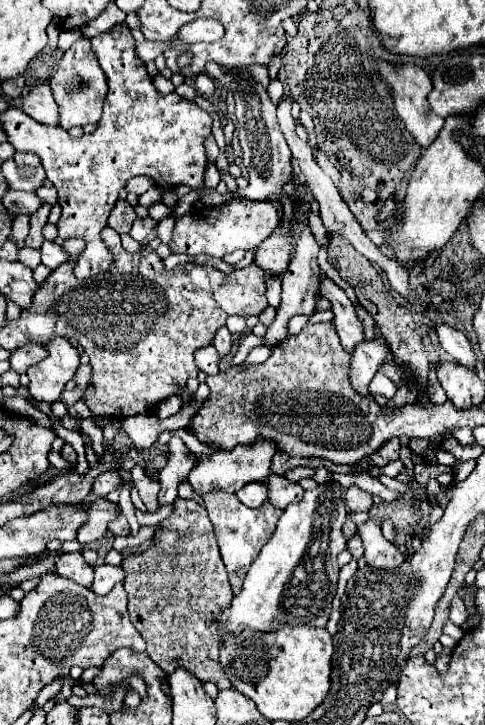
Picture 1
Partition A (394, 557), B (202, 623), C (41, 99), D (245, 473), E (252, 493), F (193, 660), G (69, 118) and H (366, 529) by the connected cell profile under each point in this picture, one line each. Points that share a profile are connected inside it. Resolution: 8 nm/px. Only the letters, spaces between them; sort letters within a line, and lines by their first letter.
A H
B F
C
D
E
G

